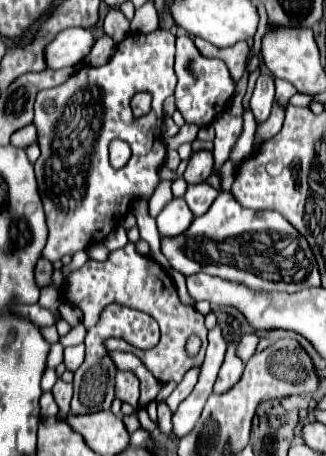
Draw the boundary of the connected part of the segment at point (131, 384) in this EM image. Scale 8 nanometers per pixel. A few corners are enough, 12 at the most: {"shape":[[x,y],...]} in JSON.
{"shape":[[132,372],[116,374],[116,398],[136,406],[138,378]]}

